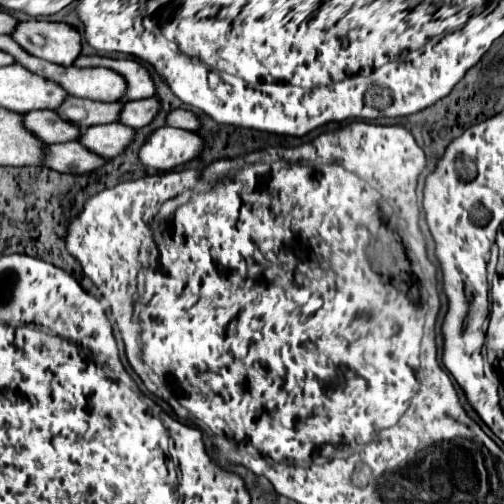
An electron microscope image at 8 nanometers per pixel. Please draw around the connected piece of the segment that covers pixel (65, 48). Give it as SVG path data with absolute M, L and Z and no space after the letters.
M20 22L12 32L12 38L28 54L60 66L72 66L80 54L80 34L72 26L60 22Z

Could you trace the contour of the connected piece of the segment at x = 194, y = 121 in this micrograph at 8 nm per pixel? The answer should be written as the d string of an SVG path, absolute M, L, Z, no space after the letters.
M172 110L172 112L168 112L166 124L174 126L174 128L182 128L182 130L192 130L192 132L198 130L198 126L200 126L198 118L188 110Z

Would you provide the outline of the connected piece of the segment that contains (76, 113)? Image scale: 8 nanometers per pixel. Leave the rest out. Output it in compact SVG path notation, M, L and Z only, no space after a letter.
M66 96L64 104L60 104L54 112L84 130L94 124L116 122L120 108L122 108L120 102L94 102L94 100Z

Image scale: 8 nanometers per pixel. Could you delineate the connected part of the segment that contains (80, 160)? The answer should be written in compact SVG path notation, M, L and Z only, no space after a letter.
M64 142L64 144L50 144L44 148L42 166L54 168L56 172L70 172L70 174L84 174L92 172L106 164L106 160L86 148L78 142Z

